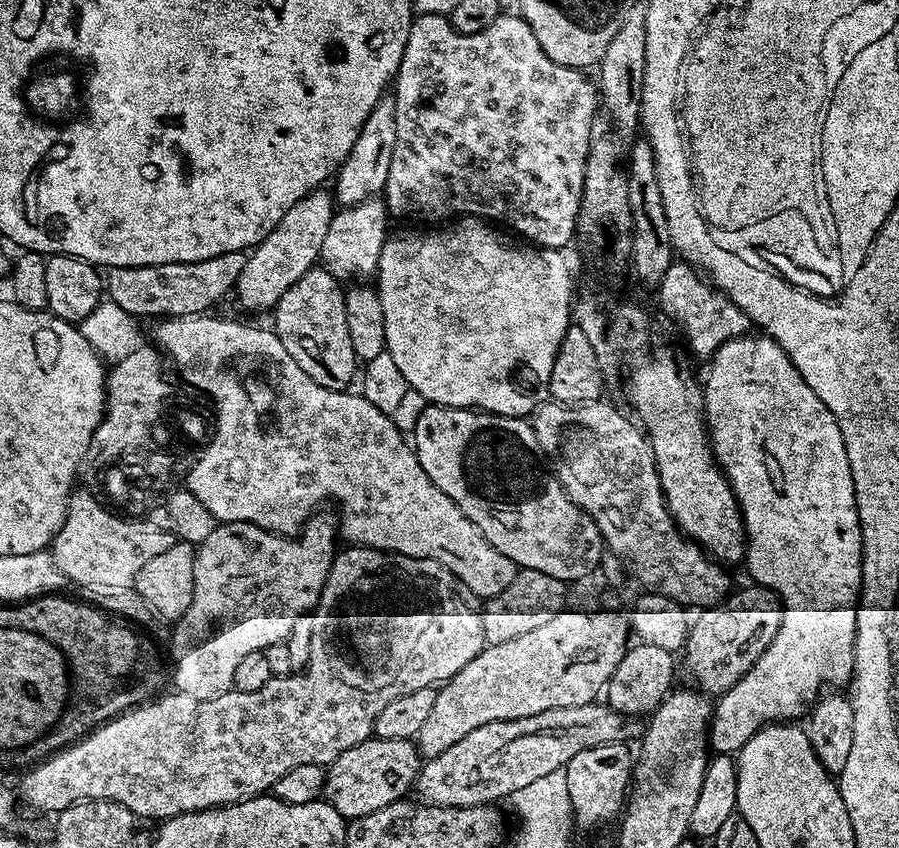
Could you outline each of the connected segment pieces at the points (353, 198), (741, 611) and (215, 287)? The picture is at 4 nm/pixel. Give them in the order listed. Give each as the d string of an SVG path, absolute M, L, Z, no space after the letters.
M385 94L370 110L370 118L362 122L358 142L350 150L347 158L340 163L340 170L334 177L334 200L337 205L351 206L379 197L386 186L390 174L390 158L394 158L394 138L396 137L396 102L391 95Z
M751 586L733 591L723 602L715 604L713 608L705 608L700 616L691 621L688 630L688 640L685 642L682 652L688 655L688 672L696 679L695 687L700 692L712 698L723 696L726 690L730 690L747 672L762 658L762 654L774 642L774 636L778 634L778 628L782 626L783 607L779 596L768 588Z
M244 252L218 254L218 258L206 258L202 262L182 262L181 264L155 264L154 266L134 266L133 268L110 268L106 272L106 296L113 300L126 314L137 318L167 318L170 316L199 316L207 313L224 295L235 289L244 269Z

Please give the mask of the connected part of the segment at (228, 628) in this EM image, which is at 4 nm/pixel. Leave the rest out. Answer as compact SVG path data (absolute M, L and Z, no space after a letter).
M321 511L313 514L304 527L300 529L295 538L268 532L256 524L246 522L234 522L233 524L217 523L216 529L204 542L196 548L196 561L194 562L194 602L190 602L190 610L180 620L175 621L176 633L172 636L172 660L176 663L176 684L181 693L195 700L209 700L218 698L222 694L233 691L234 670L238 670L238 662L246 658L246 654L265 651L266 648L287 641L290 630L294 628L294 621L300 616L311 613L320 600L320 591L324 588L326 578L330 574L332 560L338 551L338 520L335 515Z

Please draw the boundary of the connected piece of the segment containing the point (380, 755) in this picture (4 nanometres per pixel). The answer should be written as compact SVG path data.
M363 740L358 746L350 746L350 750L343 752L333 764L327 765L323 799L334 806L334 810L338 810L338 814L342 814L348 822L366 814L374 814L374 810L382 810L382 806L390 806L396 800L403 800L413 791L421 763L422 753L412 740Z

